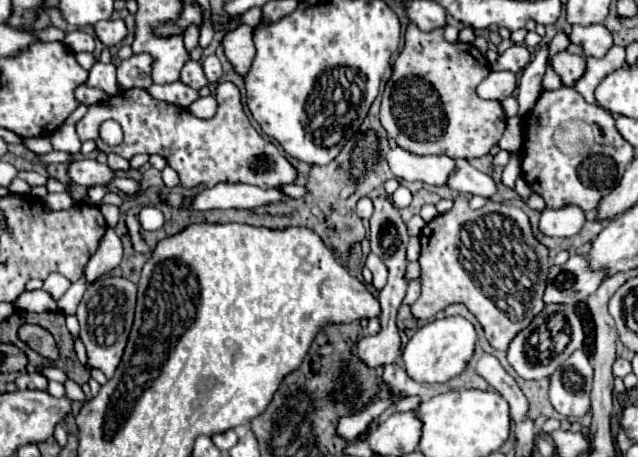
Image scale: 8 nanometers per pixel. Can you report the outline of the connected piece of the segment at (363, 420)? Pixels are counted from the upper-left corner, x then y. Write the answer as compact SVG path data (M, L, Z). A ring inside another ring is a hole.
M390 397L388 401L378 401L374 405L370 405L368 409L364 409L362 413L354 413L354 415L344 415L338 419L336 423L336 433L338 437L352 441L358 437L360 431L364 431L374 419L378 419L388 407L392 407L394 403L398 403L402 397Z

